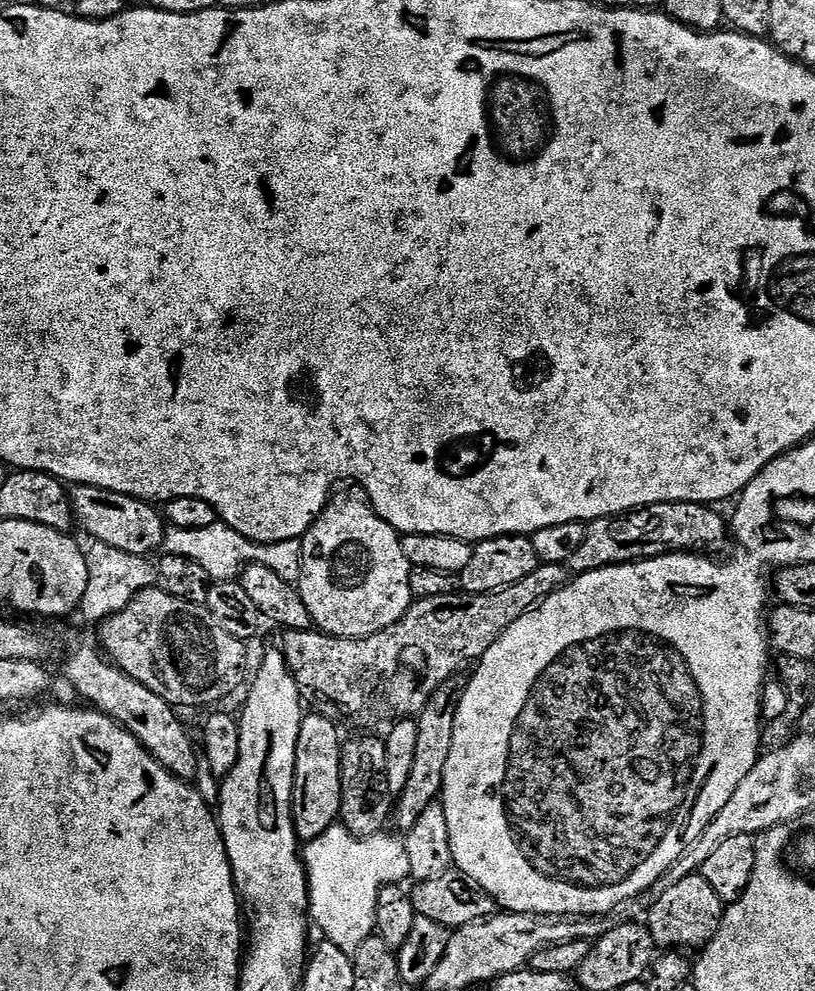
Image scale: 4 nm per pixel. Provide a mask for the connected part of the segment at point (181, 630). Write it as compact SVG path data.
M159 586L142 590L121 612L104 620L98 629L101 640L99 643L112 663L142 682L142 686L154 690L158 698L177 710L216 704L219 700L226 699L231 692L238 691L244 680L244 667L248 664L245 641L222 630L205 605L182 602L182 598L166 594Z

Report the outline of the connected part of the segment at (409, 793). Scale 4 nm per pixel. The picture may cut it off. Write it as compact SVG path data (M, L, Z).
M461 675L452 676L435 691L430 702L417 717L418 741L413 769L394 804L394 822L402 832L410 831L424 810L437 801L443 791L446 761L450 758L450 749L453 746L454 719L457 717L457 708L464 693L465 683Z

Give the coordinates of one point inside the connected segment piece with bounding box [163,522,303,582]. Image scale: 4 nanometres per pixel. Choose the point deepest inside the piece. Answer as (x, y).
(224, 553)

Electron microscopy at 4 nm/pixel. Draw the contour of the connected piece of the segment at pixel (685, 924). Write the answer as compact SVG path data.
M699 874L682 878L678 886L670 886L646 914L646 925L653 942L664 950L703 949L716 936L724 917L726 901L714 894L714 886Z

